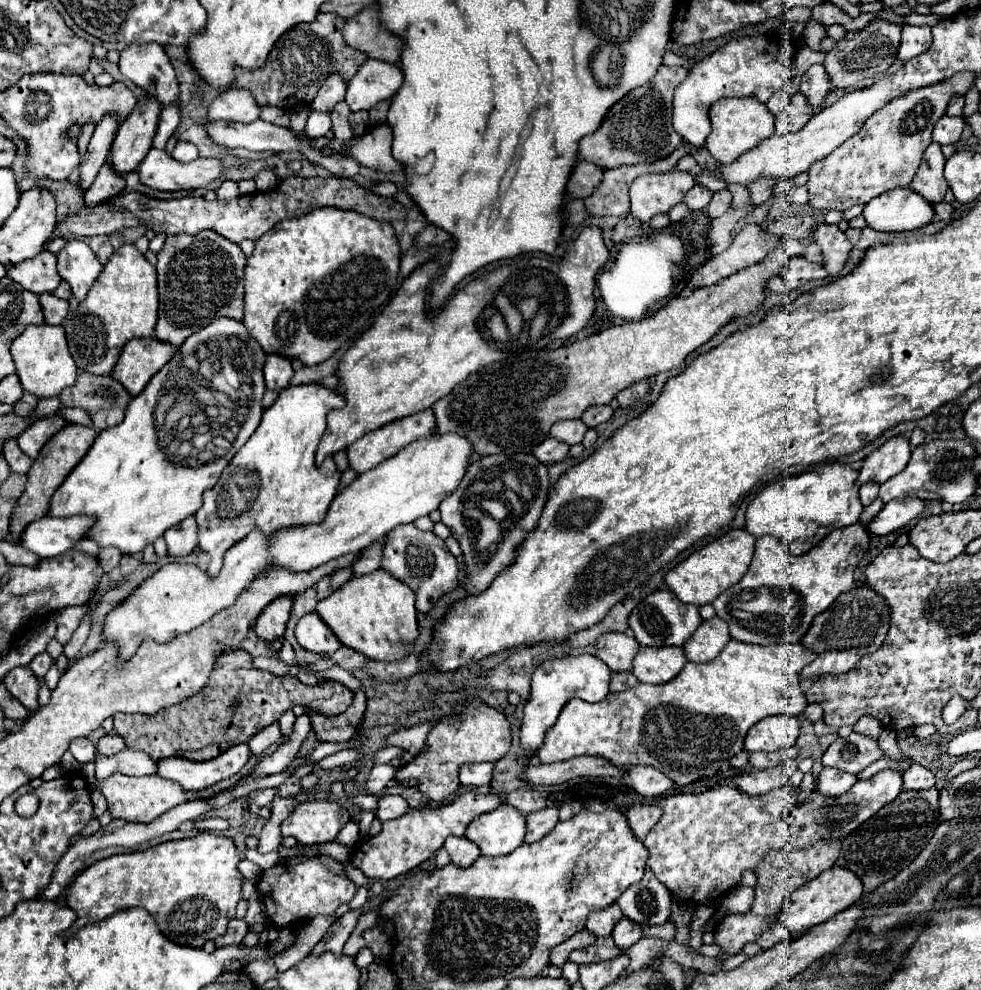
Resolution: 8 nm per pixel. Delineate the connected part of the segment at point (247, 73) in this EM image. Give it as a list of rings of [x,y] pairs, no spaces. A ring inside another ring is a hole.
[[[318,13],[312,23],[302,23],[288,29],[272,47],[264,67],[234,67],[234,81],[230,83],[230,89],[248,89],[258,105],[276,105],[282,109],[290,109],[290,105],[294,105],[294,95],[298,101],[310,103],[310,99],[314,99],[314,95],[330,75],[342,75],[342,79],[348,83],[356,75],[358,67],[364,63],[366,55],[352,49],[344,41],[344,25],[346,19],[342,19],[340,15]]]

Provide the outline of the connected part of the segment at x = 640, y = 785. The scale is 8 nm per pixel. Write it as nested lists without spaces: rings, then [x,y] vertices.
[[[632,767],[628,775],[632,779],[632,789],[646,797],[664,795],[674,787],[674,781],[654,767]]]

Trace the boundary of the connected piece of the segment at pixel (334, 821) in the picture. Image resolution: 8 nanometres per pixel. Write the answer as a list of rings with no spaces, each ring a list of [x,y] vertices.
[[[328,799],[300,803],[294,813],[282,823],[282,835],[292,835],[302,845],[334,841],[338,831],[350,821],[350,813]]]

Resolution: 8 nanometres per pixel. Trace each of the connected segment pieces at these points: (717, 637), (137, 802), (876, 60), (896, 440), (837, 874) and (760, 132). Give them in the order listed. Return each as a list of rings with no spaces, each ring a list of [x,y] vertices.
[[[712,617],[708,621],[704,621],[694,635],[684,643],[684,653],[688,657],[688,661],[694,663],[706,663],[710,659],[714,659],[730,641],[730,633],[726,627],[724,619]]]
[[[114,773],[106,781],[94,781],[90,787],[98,787],[102,791],[102,795],[108,801],[108,811],[112,813],[114,819],[124,819],[124,821],[132,821],[132,823],[150,823],[156,817],[160,817],[162,813],[166,813],[168,809],[188,801],[186,791],[178,783],[166,781],[158,775],[130,777],[130,775]]]
[[[874,19],[860,31],[846,31],[844,39],[840,39],[836,47],[826,53],[826,59],[824,59],[824,69],[830,75],[830,85],[834,89],[846,89],[864,79],[886,73],[890,65],[898,59],[900,31],[902,31],[900,25],[890,23],[886,19]]]
[[[902,435],[890,437],[884,445],[880,445],[864,459],[864,465],[858,475],[858,485],[866,481],[876,481],[876,483],[888,481],[908,465],[910,455],[912,455],[912,445],[906,437]]]
[[[830,867],[826,871],[822,871],[816,879],[808,881],[806,885],[802,885],[800,889],[796,889],[792,895],[786,897],[784,905],[782,905],[782,913],[780,913],[780,921],[788,927],[790,935],[796,939],[800,937],[804,931],[808,931],[810,927],[824,923],[828,919],[832,919],[836,913],[852,907],[864,893],[862,881],[852,873],[846,871],[844,867]]]
[[[754,97],[744,99],[720,99],[710,107],[710,121],[712,121],[712,133],[706,139],[706,147],[710,155],[718,163],[732,163],[742,153],[754,149],[762,139],[770,137],[774,133],[774,115],[768,111],[764,103],[760,103]]]

